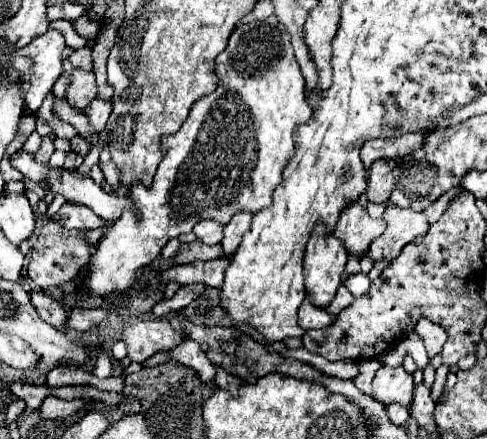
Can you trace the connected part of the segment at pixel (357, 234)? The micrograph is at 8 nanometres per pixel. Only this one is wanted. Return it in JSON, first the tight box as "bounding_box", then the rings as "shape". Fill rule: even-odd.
{"bounding_box":[334,202,386,258],"shape":[[[354,202],[342,212],[338,226],[334,230],[334,236],[342,240],[350,256],[362,258],[370,242],[374,242],[374,238],[378,238],[384,232],[384,228],[386,228],[384,220],[370,218],[366,210],[358,202]]]}

